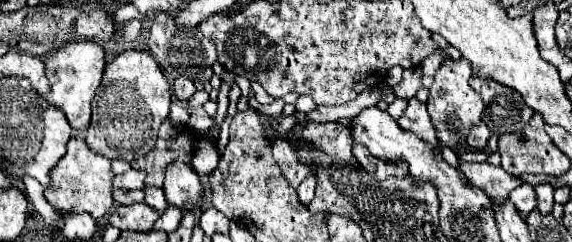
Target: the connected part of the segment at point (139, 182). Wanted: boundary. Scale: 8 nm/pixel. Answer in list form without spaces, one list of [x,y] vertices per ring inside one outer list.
[[[129,169],[121,175],[115,175],[113,179],[113,189],[123,189],[123,191],[133,191],[133,189],[143,189],[143,179],[145,179],[145,171],[135,171]]]

